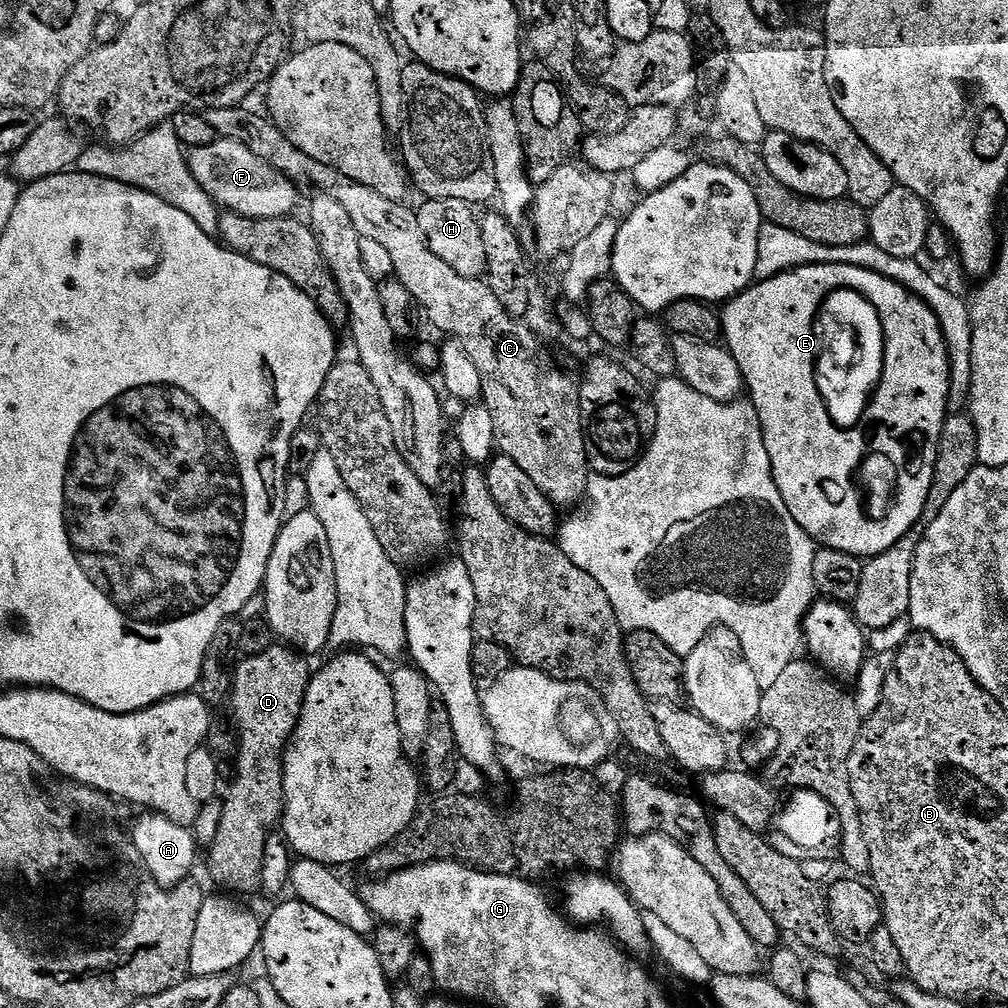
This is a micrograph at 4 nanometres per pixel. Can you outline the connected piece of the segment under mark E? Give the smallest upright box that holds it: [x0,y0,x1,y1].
[722,264,950,558]

